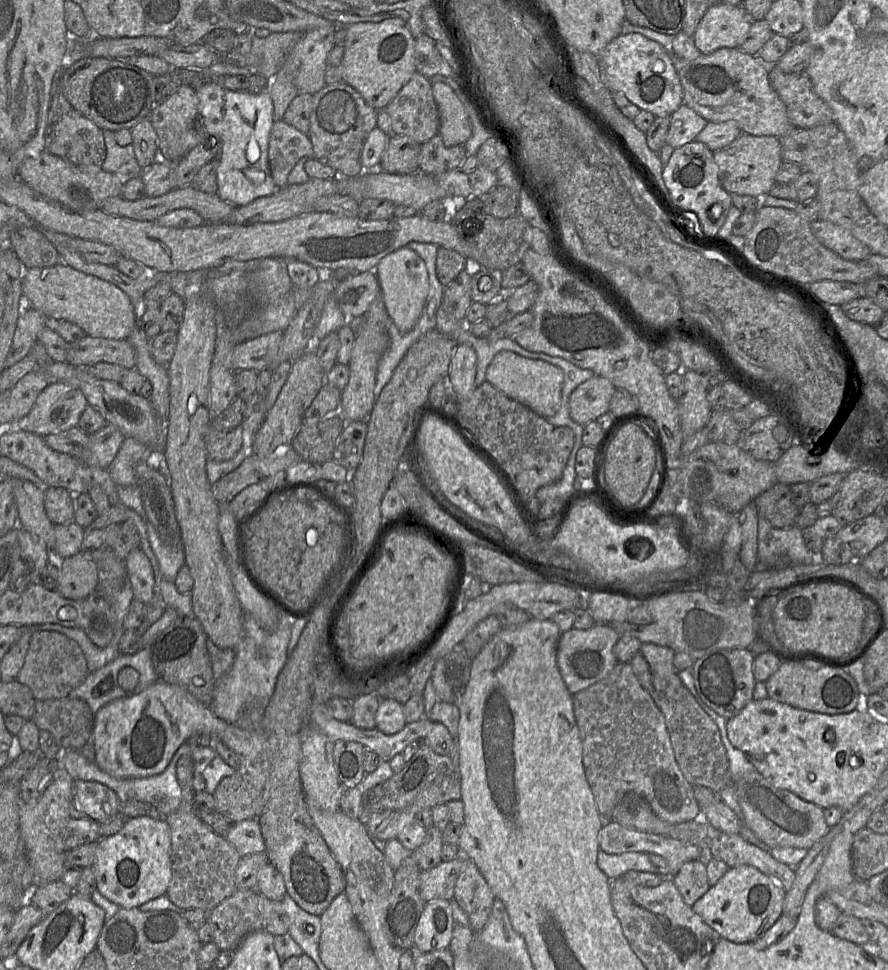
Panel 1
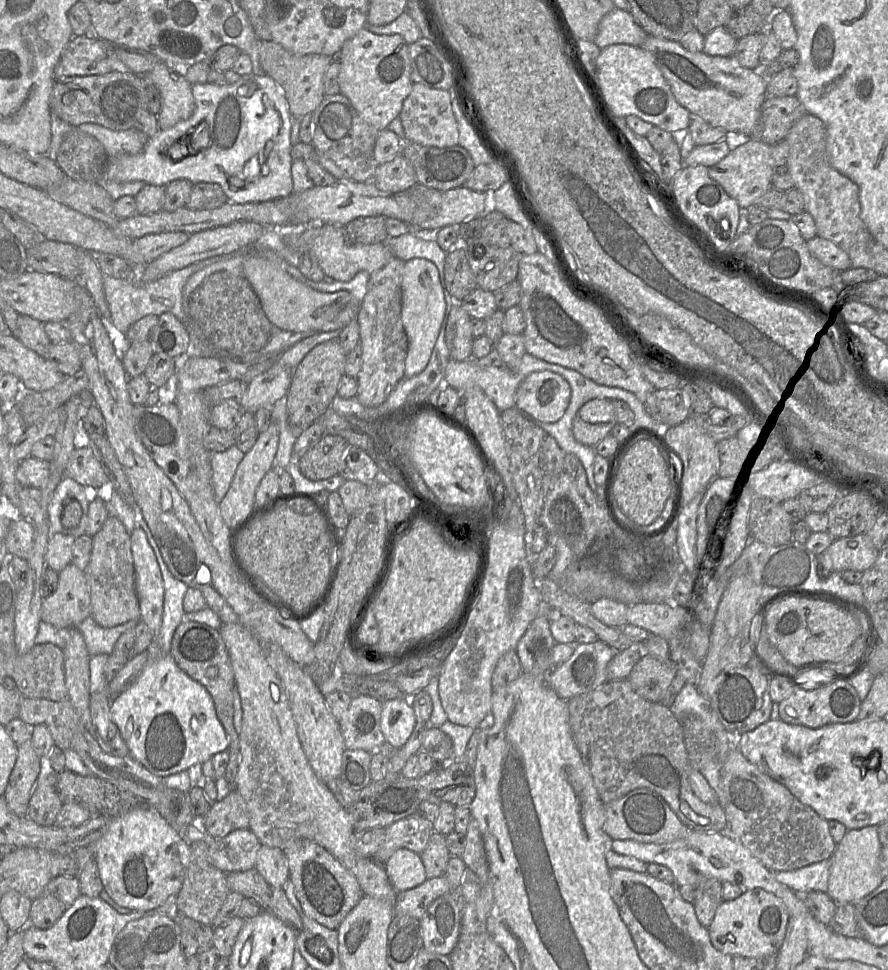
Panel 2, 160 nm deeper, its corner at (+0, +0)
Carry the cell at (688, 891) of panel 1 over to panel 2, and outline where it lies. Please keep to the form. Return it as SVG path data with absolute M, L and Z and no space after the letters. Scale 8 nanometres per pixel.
M704 879L694 887L693 907L699 923L706 929L722 901L721 883L718 880Z

